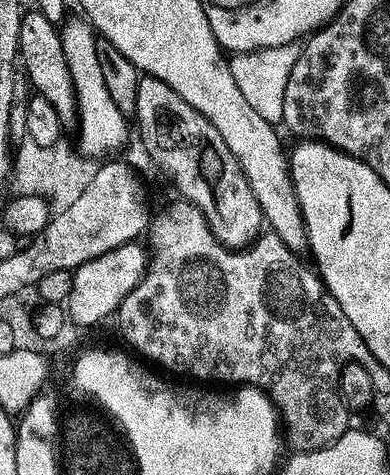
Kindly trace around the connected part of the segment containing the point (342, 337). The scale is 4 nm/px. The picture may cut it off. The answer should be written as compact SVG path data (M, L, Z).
M186 201L178 202L173 204L168 211L163 211L160 215L158 212L149 228L149 240L151 239L149 247L153 252L153 262L150 264L147 275L125 297L124 303L117 312L119 331L123 334L124 341L132 347L130 350L136 356L142 357L148 364L164 372L172 371L175 375L188 375L191 378L188 380L198 381L203 385L246 385L264 391L265 394L270 395L272 401L275 402L275 408L279 410L281 423L285 428L285 439L292 452L320 451L326 447L332 447L337 441L341 441L341 437L345 437L345 433L352 426L351 419L353 419L352 412L348 411L344 405L343 394L339 391L343 368L348 367L350 363L360 363L361 366L371 363L373 353L367 355L365 341L357 333L357 329L350 324L349 318L342 312L338 301L325 289L324 282L316 270L311 265L309 267L303 264L299 260L302 258L296 252L291 251L289 245L281 241L281 237L274 233L267 233L252 243L250 247L241 251L233 251L215 238L215 234L211 232L211 223L201 209L197 209Z

